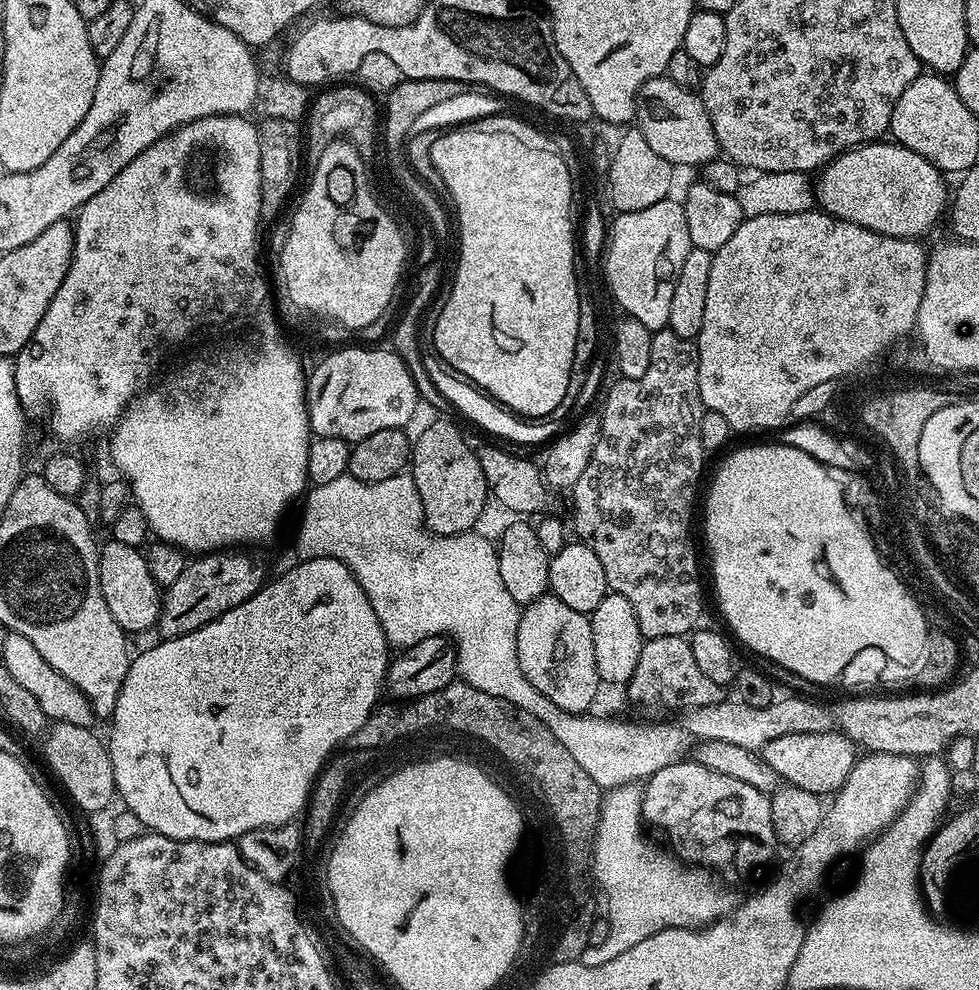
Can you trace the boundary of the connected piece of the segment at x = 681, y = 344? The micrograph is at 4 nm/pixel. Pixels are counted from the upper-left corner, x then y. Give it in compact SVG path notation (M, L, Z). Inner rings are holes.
M669 327L663 328L652 337L650 370L642 378L617 381L604 400L597 445L586 470L570 489L572 508L576 511L576 532L580 535L577 537L598 554L609 589L622 594L634 606L634 618L638 618L638 630L642 630L645 640L687 637L701 623L700 611L704 608L700 564L692 541L692 507L696 504L696 487L706 459L702 438L698 438L698 422L706 409L698 390L695 343L678 338Z

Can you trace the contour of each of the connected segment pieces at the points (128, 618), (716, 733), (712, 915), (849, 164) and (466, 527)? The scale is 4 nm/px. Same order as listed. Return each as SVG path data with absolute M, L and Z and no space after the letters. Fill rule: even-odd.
M111 538L99 545L98 582L102 586L102 598L106 598L106 607L114 614L114 622L125 634L132 632L152 632L156 619L160 616L162 589L154 582L150 574L148 557L140 548L126 546Z
M788 696L785 700L773 698L770 706L746 706L735 698L725 698L719 704L689 708L679 717L679 727L701 740L730 742L734 746L746 746L753 750L762 750L766 742L773 738L783 738L788 734L822 734L834 728L834 716L820 704L812 700L803 700L800 696Z
M608 796L608 805L604 809L604 820L596 848L596 868L600 880L603 880L604 888L611 893L611 905L606 912L606 918L612 925L608 928L608 937L601 944L593 942L586 950L582 950L578 961L582 966L602 966L602 962L618 958L620 951L630 946L638 946L642 938L650 938L663 928L702 928L713 924L716 919L723 917L729 911L728 892L724 888L719 888L709 871L696 866L686 866L688 868L684 869L683 863L676 864L675 855L659 856L655 846L644 841L644 836L640 833L641 804L639 797L628 800L618 796Z
M884 143L851 148L819 169L814 180L815 203L829 216L849 220L883 236L920 238L949 207L950 188L944 185L945 173L906 146Z
M436 420L414 436L410 475L414 478L414 486L418 486L418 498L422 498L424 522L439 536L457 536L473 531L488 500L490 504L486 474L482 474L476 448L468 445L459 426L448 420Z

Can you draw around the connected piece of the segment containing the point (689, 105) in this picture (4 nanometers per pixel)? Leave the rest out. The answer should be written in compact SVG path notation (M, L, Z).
M666 74L650 78L640 88L640 95L636 98L635 127L646 138L646 142L660 157L666 158L666 162L673 166L679 164L697 164L703 166L709 160L717 159L721 155L720 143L714 134L714 126L710 126L710 114L706 114L706 106L700 100L699 95L691 88L678 86Z

